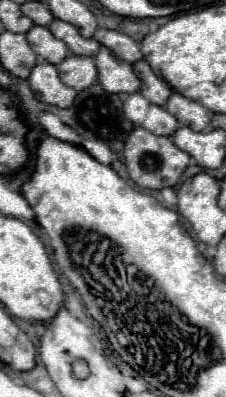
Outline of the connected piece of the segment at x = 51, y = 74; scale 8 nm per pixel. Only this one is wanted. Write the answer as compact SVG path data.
M38 63L28 77L28 83L34 91L34 95L48 105L56 107L70 107L72 99L76 97L76 91L68 85L64 85L58 77L58 71L52 63Z

